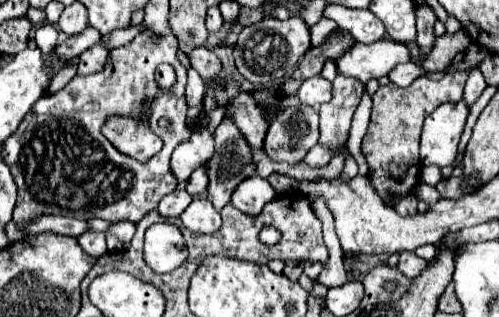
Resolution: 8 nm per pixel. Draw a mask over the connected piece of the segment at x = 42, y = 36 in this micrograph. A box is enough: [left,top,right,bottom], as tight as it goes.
[35,24,59,58]

